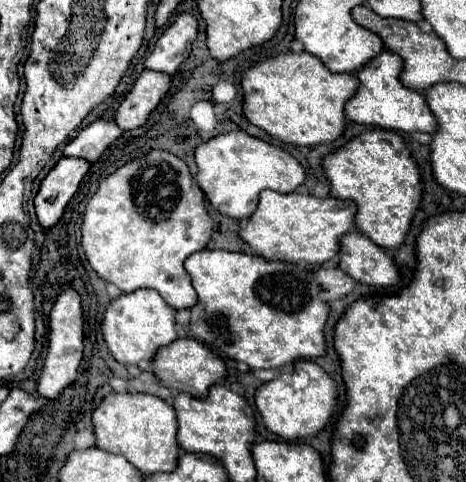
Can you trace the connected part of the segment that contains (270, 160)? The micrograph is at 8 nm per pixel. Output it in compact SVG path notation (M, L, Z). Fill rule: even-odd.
M229 131L215 135L209 141L197 145L197 185L207 195L209 203L223 215L233 219L249 217L257 207L257 197L263 189L277 193L293 193L305 179L303 167L281 147L275 147L263 139L251 137L245 131Z

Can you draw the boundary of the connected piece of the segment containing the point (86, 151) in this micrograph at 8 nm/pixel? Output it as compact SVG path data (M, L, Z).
M97 119L97 121L89 123L87 127L83 127L77 133L77 137L65 145L63 155L79 157L85 161L97 161L101 157L101 153L121 135L123 135L123 131L113 121Z

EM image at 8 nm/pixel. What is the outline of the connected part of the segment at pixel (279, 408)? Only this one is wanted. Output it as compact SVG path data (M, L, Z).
M297 361L292 371L281 371L255 393L255 407L263 425L287 441L299 441L325 427L337 405L337 387L333 379L313 361Z

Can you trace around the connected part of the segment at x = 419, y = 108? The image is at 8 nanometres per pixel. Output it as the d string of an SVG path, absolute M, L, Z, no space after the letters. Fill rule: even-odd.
M381 51L377 57L373 57L369 63L365 63L361 69L355 71L359 79L357 93L345 103L345 117L363 123L363 125L375 125L383 129L397 129L397 131L425 131L431 133L431 129L437 127L435 117L429 113L429 107L421 93L405 89L399 83L399 73L403 69L403 61L391 51Z

